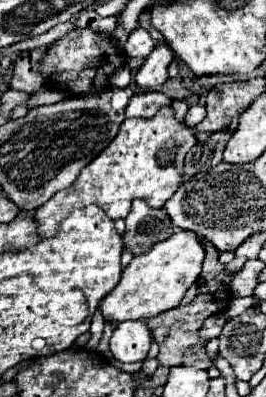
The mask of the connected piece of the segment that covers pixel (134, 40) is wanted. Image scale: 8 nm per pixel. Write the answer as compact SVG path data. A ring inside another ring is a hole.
M136 28L136 30L128 36L128 40L126 40L126 44L124 44L124 50L126 50L126 56L128 56L128 58L134 58L134 56L146 58L146 56L154 50L154 42L152 42L150 34L148 34L144 28Z

